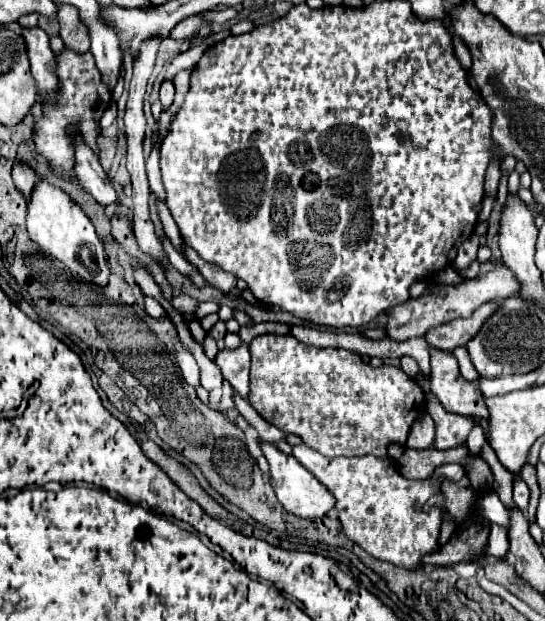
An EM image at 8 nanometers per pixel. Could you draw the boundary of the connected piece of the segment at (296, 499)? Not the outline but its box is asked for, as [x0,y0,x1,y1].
[261,443,335,519]

